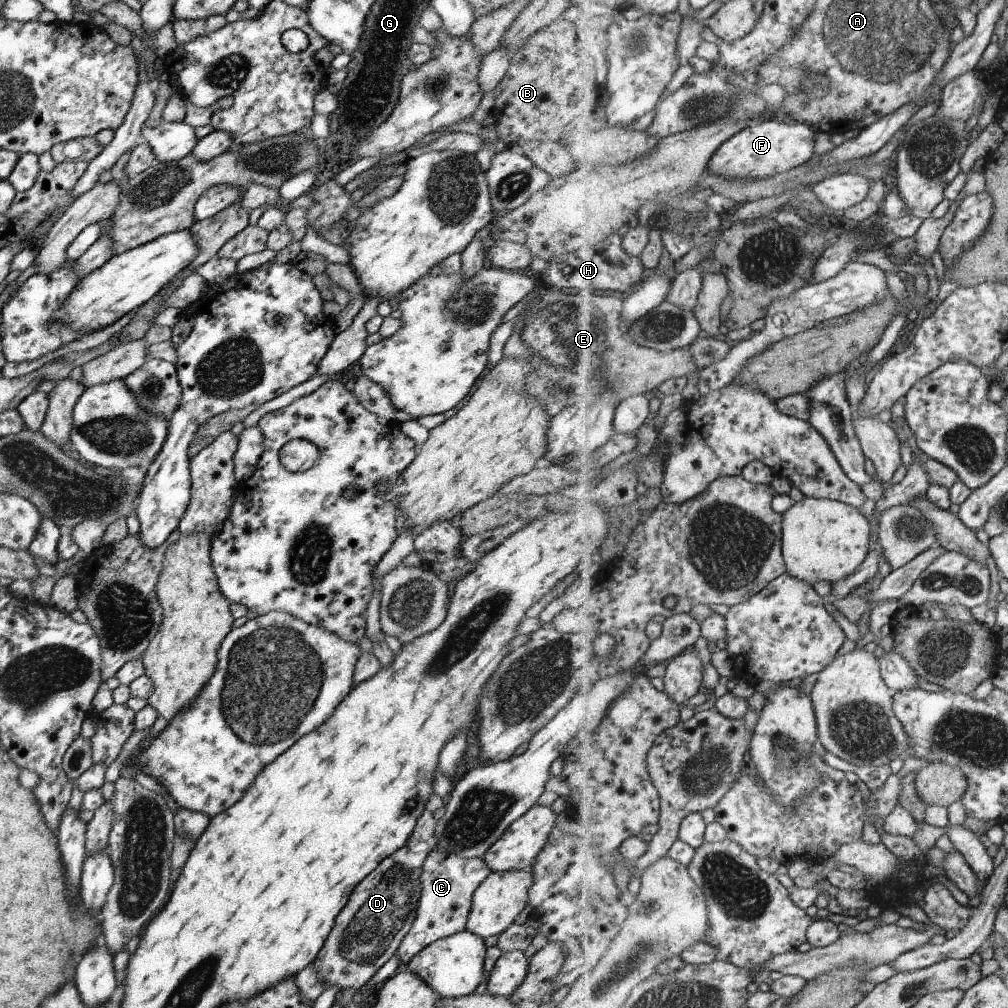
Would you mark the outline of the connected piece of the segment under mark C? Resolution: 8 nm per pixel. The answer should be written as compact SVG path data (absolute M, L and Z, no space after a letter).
M437 849L429 851L420 870L420 898L415 918L396 948L396 957L401 967L428 944L465 929L473 891L490 871L482 858L464 859L452 853L446 855Z

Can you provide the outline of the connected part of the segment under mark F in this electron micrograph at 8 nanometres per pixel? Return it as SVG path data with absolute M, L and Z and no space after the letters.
M773 117L751 125L724 142L712 156L708 170L728 179L766 179L807 164L815 154L816 130L807 123L783 124Z

